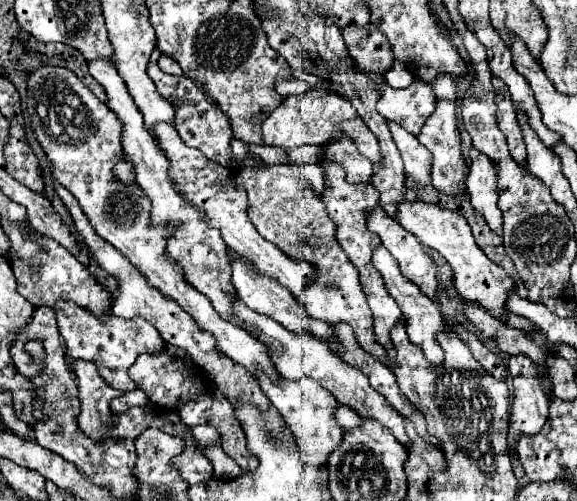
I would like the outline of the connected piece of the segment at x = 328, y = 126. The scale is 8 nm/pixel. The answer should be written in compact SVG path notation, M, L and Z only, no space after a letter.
M312 88L302 96L286 96L282 98L280 108L276 108L268 120L262 126L262 140L268 146L282 146L282 148L296 148L304 144L326 144L330 138L336 138L340 132L346 132L350 136L360 154L370 158L374 164L380 162L380 150L378 150L378 138L370 134L368 126L362 122L362 118L356 114L354 106L346 102L346 98L334 94L332 90L324 88Z

